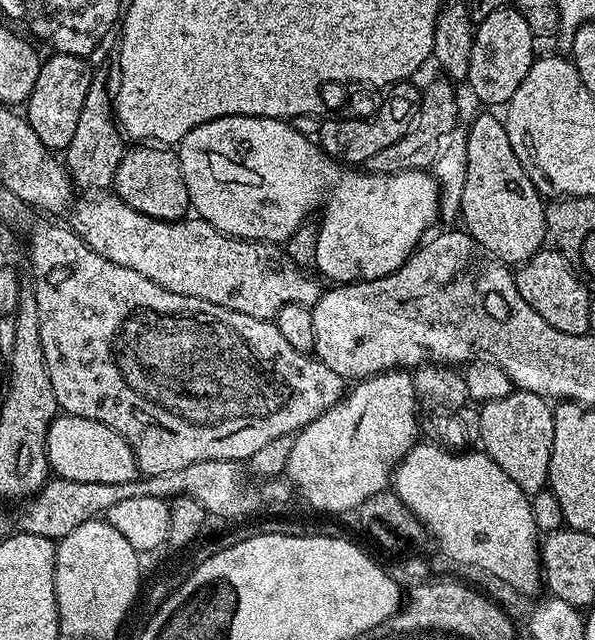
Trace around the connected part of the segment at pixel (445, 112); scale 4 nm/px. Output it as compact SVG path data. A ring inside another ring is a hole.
M440 76L437 82L423 87L420 96L420 111L416 119L410 124L406 136L398 140L390 148L382 148L378 156L370 156L366 164L367 173L370 174L397 174L407 170L428 170L435 167L442 148L457 133L460 122L460 102L456 99L456 90L449 79Z

